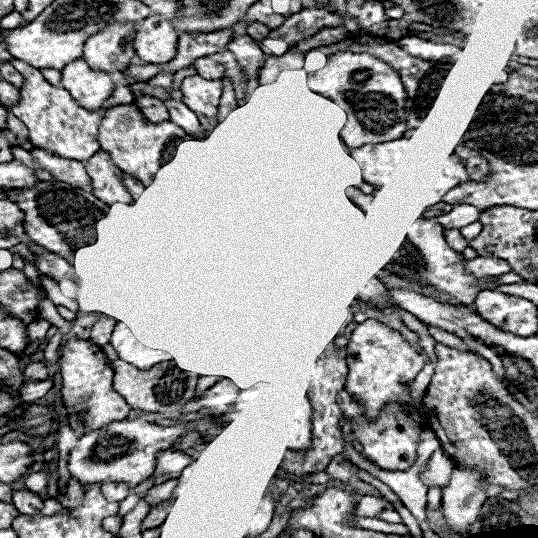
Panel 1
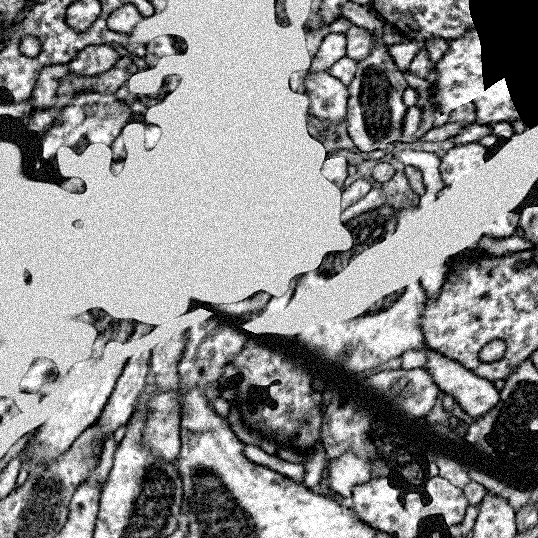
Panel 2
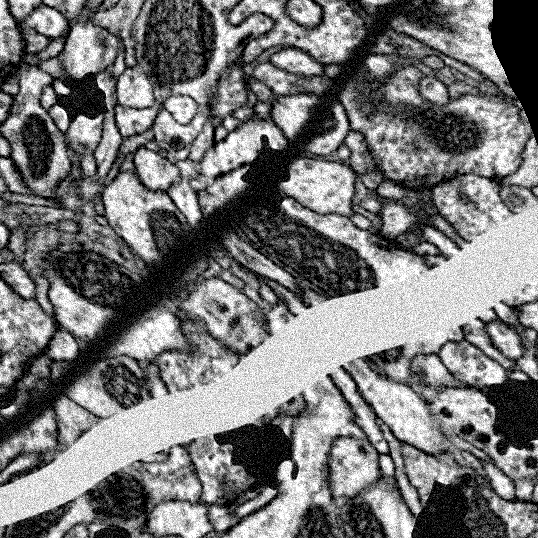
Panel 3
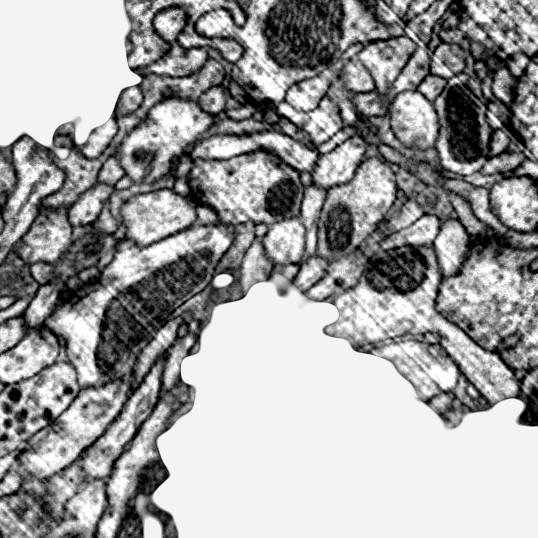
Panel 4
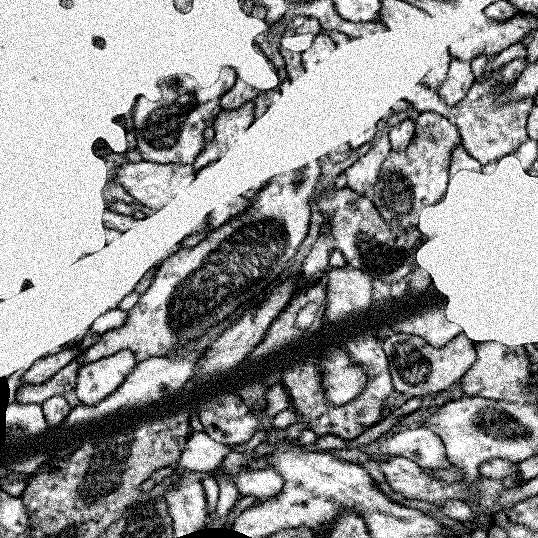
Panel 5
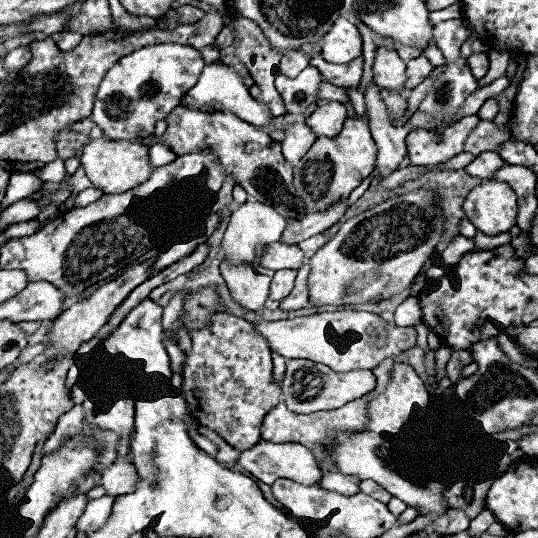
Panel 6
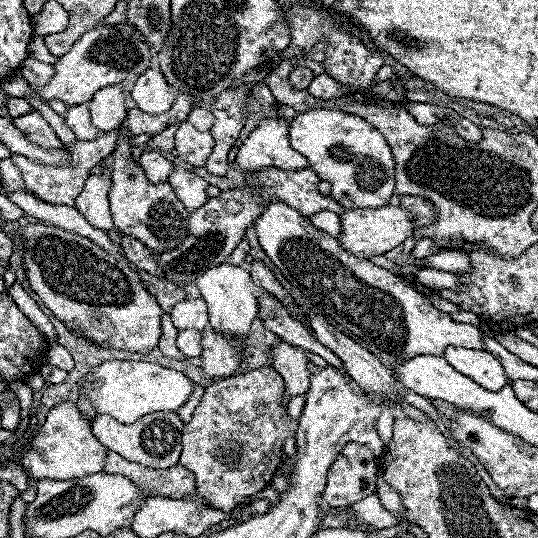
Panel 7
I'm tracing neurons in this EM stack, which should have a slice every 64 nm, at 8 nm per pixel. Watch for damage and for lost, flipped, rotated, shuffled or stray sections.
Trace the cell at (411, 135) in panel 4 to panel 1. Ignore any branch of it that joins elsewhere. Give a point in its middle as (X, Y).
(112, 49)

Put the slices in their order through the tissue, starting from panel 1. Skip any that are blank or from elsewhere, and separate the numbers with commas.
1, 5, 7, 6, 3, 2, 4

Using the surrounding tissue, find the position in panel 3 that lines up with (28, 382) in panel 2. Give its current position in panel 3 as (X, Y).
(467, 419)

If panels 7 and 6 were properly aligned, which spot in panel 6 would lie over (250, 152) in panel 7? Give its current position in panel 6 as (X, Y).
(238, 92)

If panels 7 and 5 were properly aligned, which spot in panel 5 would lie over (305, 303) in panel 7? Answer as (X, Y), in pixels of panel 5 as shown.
(267, 302)

